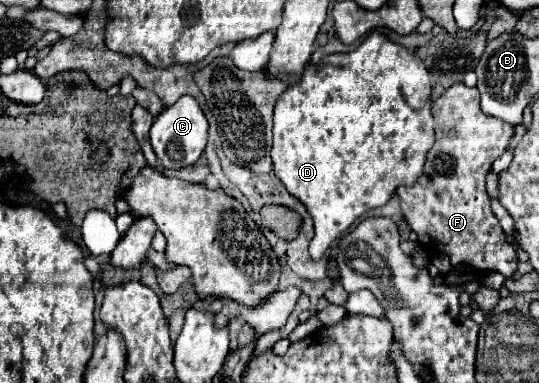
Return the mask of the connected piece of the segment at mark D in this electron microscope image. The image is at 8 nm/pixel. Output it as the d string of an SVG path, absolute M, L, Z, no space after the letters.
M372 32L368 34L362 44L348 52L348 54L330 54L324 56L320 64L308 64L304 70L304 76L300 80L300 84L284 90L276 102L274 108L274 146L272 146L272 162L274 162L274 174L282 180L282 184L286 186L286 190L298 198L306 208L308 214L314 220L314 228L316 228L316 236L310 242L310 256L312 258L320 258L326 248L330 246L330 242L338 236L342 236L344 232L348 232L348 228L366 214L366 210L384 206L388 202L388 198L396 192L398 186L402 184L416 184L416 180L422 174L424 162L426 162L426 154L434 144L434 120L432 120L432 112L430 112L430 74L424 66L424 62L410 50L406 50L404 46L398 46L394 42L390 42L386 36Z

